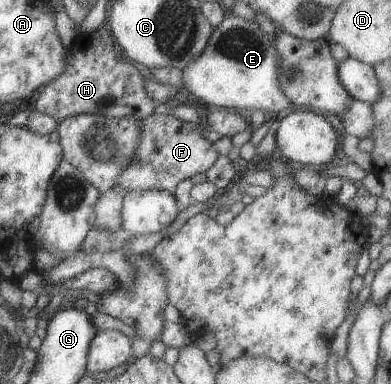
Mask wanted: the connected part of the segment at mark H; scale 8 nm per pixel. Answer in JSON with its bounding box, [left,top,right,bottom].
[34,25,158,121]

